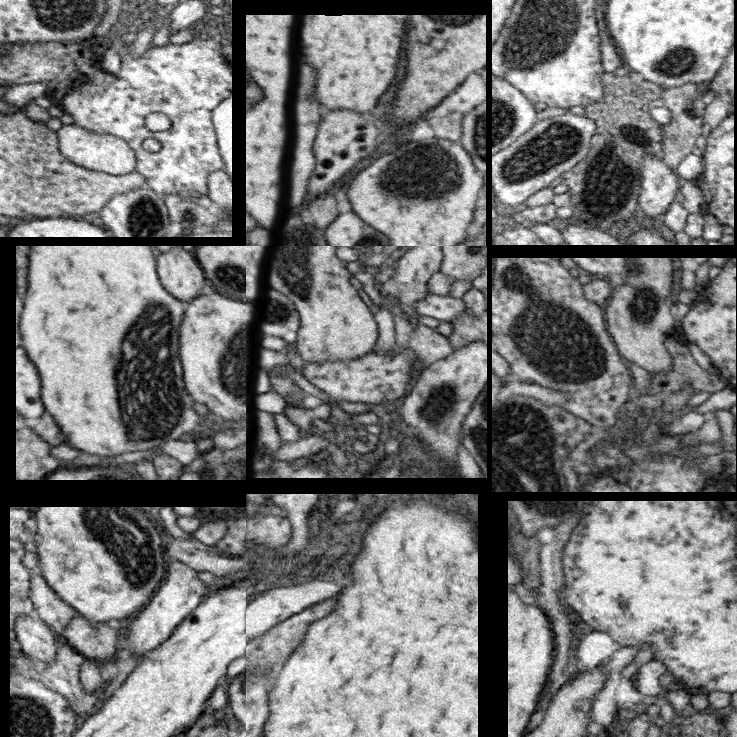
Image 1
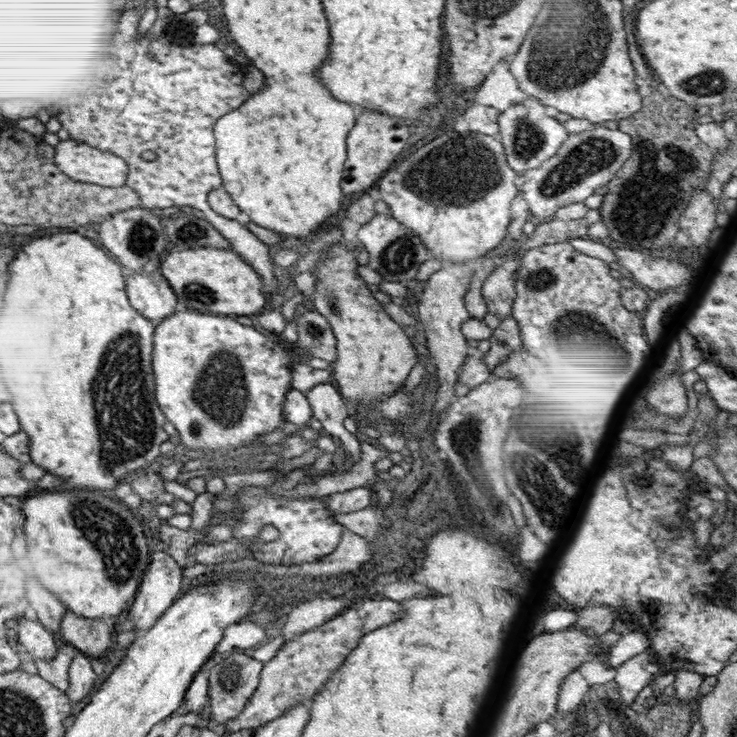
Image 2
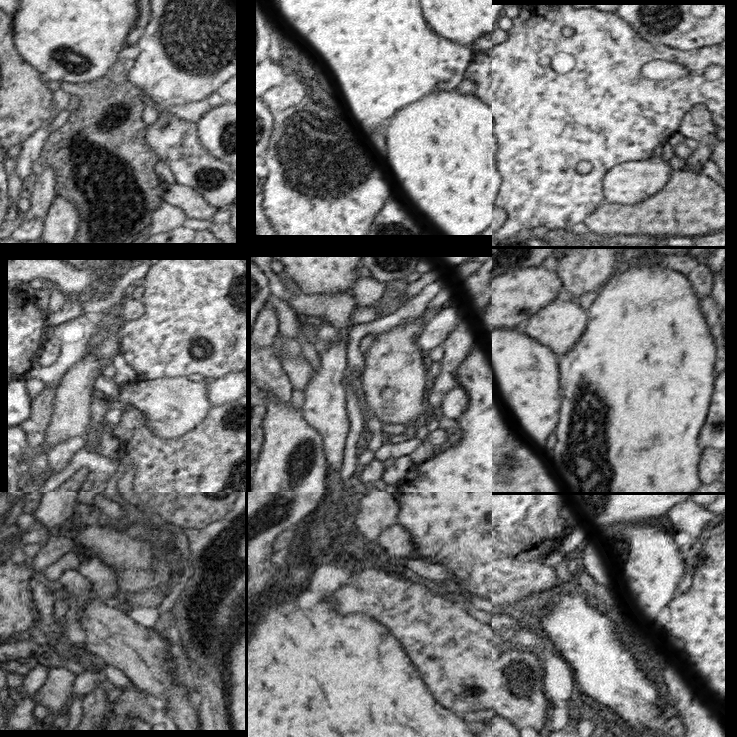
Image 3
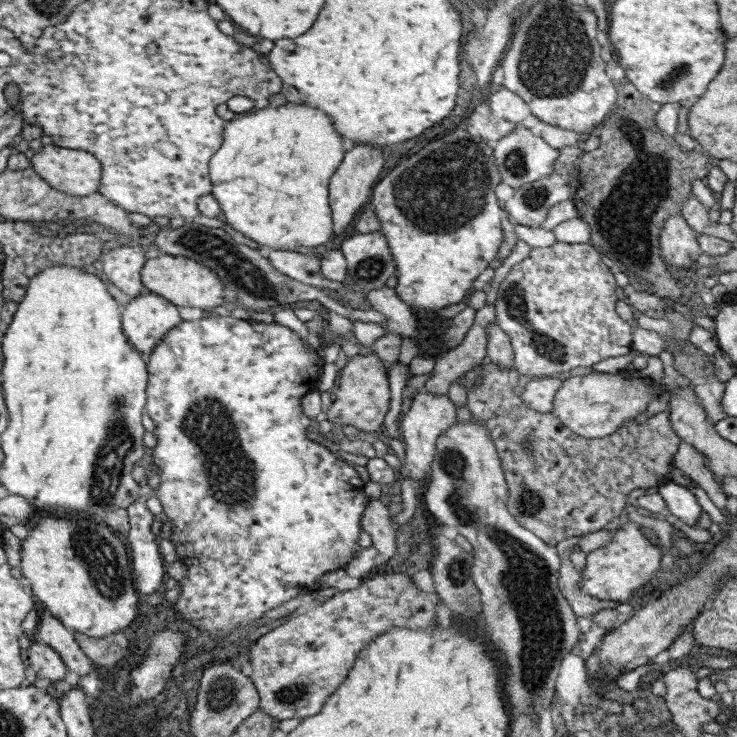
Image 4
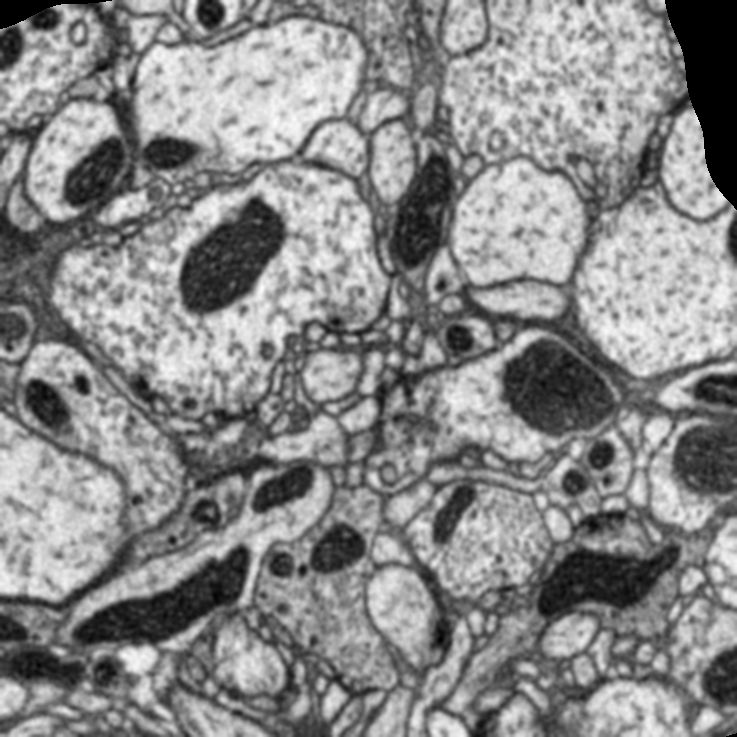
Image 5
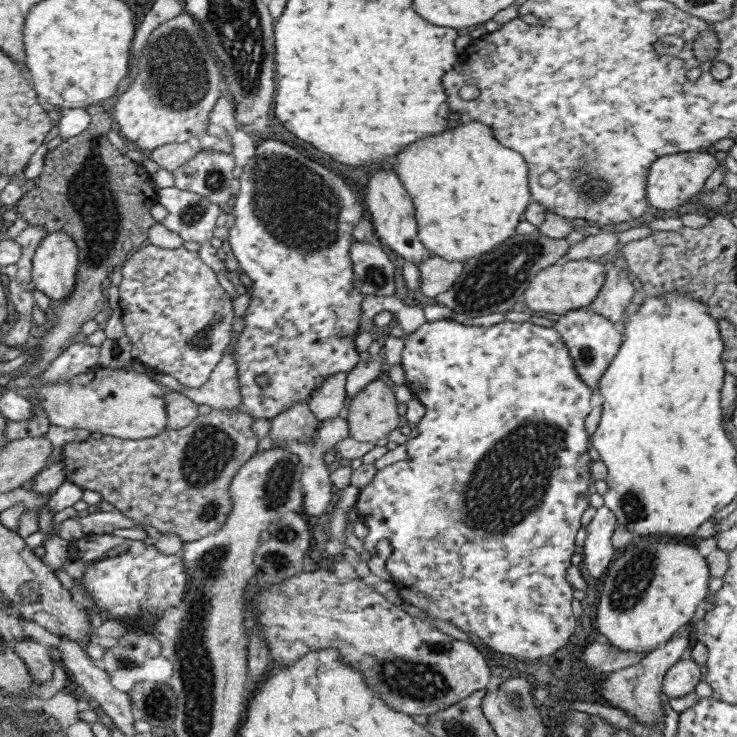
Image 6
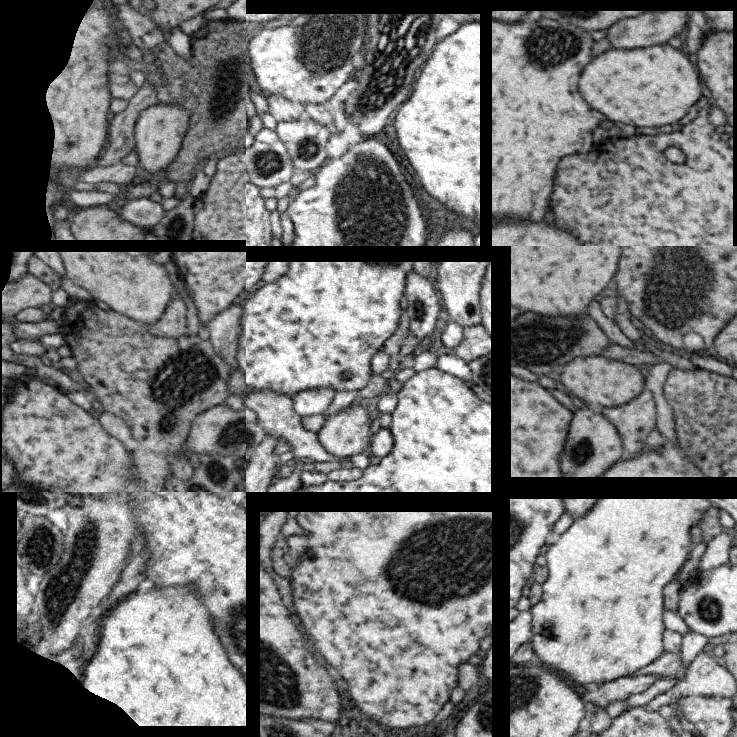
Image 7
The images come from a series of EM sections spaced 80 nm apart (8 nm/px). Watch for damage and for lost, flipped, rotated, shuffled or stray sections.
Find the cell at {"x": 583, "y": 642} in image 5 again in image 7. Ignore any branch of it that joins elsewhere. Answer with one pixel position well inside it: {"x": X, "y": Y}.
{"x": 159, "y": 133}

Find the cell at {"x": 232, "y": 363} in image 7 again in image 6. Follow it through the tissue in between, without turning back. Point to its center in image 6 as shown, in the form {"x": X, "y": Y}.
{"x": 221, "y": 391}

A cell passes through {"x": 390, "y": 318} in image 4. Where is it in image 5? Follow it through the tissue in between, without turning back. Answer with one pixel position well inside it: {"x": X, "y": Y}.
{"x": 432, "y": 356}

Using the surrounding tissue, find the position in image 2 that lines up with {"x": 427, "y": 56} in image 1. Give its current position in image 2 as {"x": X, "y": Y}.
{"x": 456, "y": 47}

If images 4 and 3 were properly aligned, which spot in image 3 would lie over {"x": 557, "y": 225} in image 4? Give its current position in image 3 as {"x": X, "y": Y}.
{"x": 183, "y": 213}

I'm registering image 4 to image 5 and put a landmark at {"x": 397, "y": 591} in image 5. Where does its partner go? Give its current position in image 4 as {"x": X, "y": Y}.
{"x": 589, "y": 406}

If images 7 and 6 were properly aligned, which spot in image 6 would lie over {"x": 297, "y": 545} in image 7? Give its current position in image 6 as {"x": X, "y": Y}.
{"x": 369, "y": 547}

